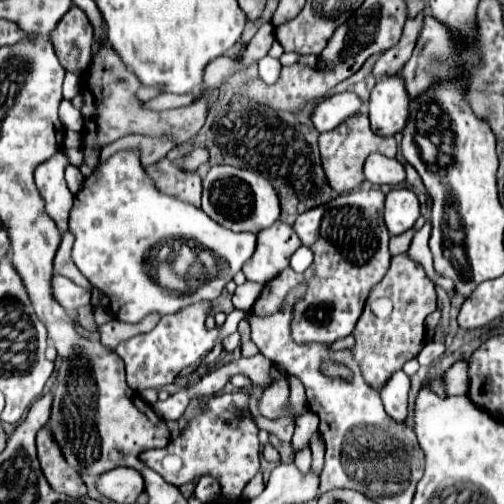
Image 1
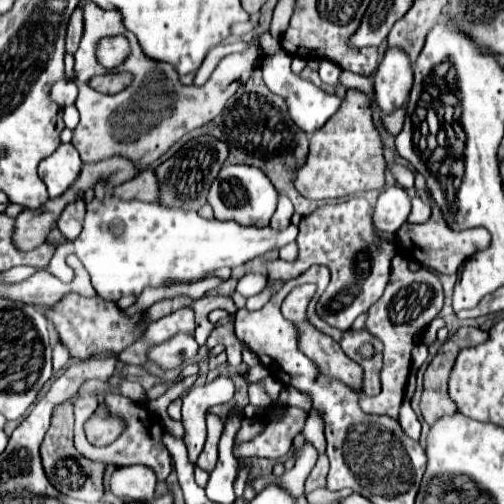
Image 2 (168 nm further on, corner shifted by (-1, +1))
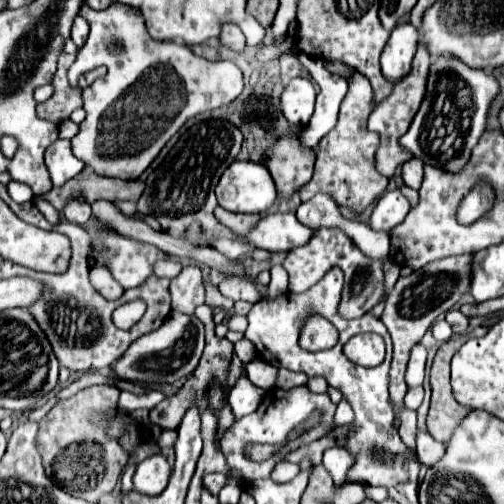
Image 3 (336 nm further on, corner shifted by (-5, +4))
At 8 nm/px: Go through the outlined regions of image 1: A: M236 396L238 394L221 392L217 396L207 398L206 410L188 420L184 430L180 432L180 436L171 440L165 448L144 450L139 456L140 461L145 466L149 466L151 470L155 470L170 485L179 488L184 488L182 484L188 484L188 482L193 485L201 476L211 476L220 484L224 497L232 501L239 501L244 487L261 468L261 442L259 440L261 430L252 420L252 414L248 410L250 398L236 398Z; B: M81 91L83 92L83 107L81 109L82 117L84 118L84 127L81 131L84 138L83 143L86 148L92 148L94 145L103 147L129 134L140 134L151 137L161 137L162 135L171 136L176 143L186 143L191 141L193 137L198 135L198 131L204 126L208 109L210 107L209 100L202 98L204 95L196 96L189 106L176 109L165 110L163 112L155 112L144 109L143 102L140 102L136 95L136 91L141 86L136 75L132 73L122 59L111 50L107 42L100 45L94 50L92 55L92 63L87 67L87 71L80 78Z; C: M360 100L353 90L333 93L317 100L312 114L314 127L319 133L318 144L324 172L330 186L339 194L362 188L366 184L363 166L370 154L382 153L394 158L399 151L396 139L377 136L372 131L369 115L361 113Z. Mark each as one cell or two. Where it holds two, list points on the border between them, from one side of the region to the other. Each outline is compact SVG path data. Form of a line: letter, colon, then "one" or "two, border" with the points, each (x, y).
A: one
B: one
C: two, border (360, 114), (348, 117), (336, 127), (319, 133)

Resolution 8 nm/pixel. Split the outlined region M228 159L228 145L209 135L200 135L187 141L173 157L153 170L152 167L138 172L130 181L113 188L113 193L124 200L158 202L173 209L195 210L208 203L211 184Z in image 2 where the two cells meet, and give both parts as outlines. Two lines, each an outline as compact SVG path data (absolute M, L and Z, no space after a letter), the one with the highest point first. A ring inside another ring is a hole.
M200 135L187 141L173 157L154 170L159 186L158 204L173 209L195 210L208 203L211 184L228 159L228 145L209 135Z
M152 167L138 172L130 181L113 188L113 193L124 200L138 200L149 203L158 202L159 186Z

